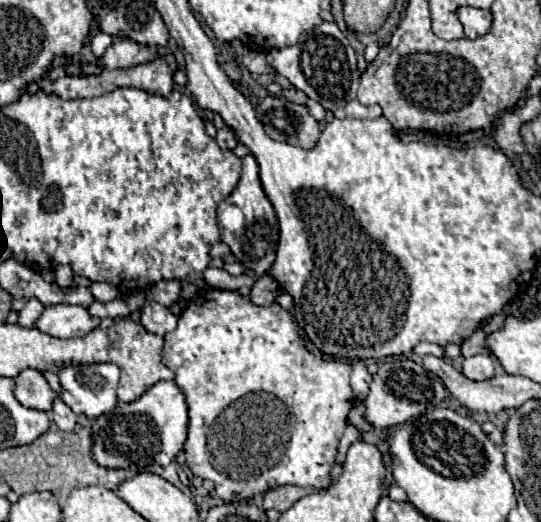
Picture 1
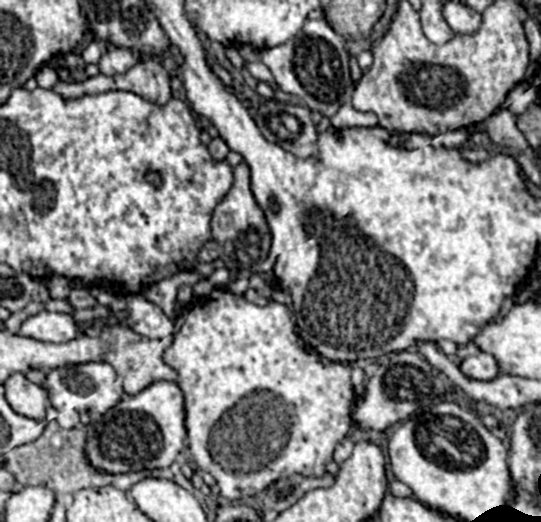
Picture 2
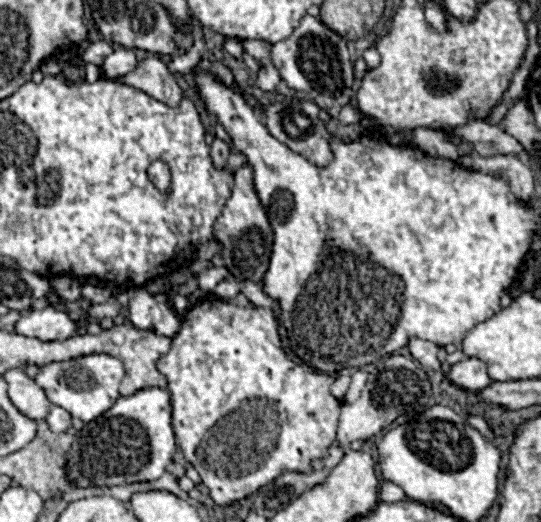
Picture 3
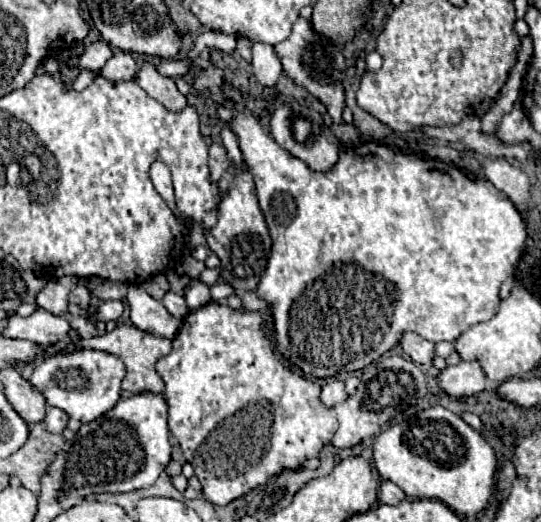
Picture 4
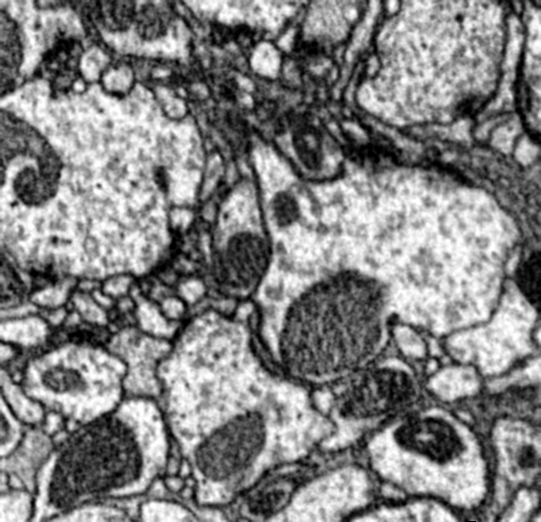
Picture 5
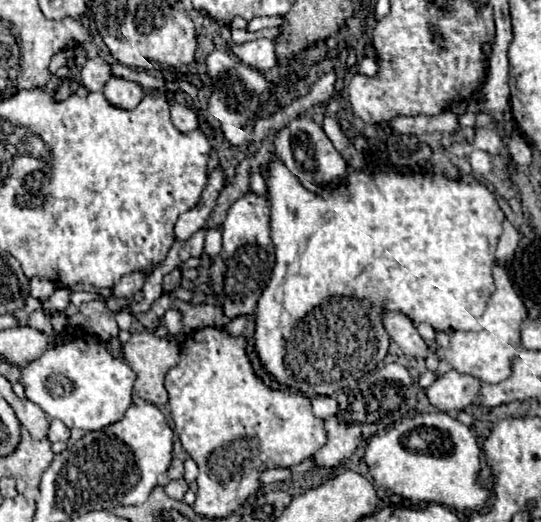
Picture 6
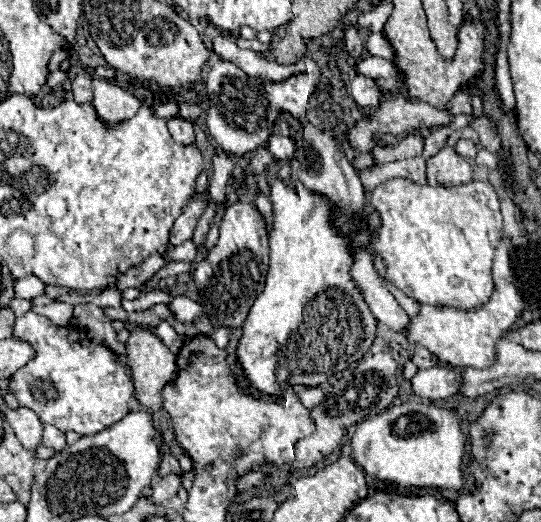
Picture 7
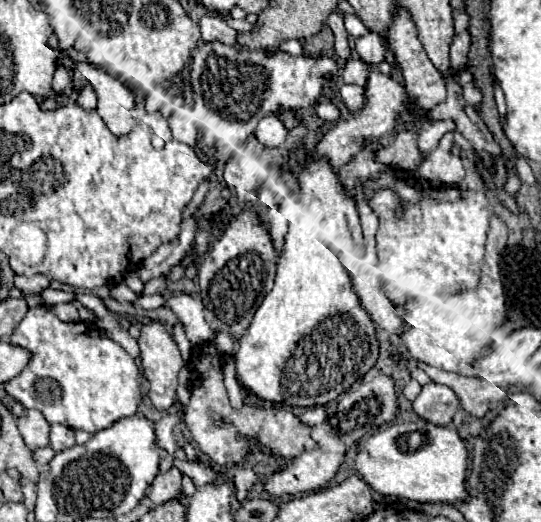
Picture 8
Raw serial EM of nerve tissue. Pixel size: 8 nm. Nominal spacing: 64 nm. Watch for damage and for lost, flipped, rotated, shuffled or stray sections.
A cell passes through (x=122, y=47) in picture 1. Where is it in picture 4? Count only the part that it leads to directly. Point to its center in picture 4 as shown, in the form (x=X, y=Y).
(x=122, y=68)

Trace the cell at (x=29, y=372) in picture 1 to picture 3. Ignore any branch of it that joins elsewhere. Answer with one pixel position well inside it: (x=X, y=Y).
(x=25, y=393)

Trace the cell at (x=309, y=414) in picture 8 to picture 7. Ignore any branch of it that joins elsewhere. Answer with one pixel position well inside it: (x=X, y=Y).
(x=311, y=397)

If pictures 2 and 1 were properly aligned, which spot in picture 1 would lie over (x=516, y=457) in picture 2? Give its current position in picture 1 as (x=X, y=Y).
(x=511, y=461)

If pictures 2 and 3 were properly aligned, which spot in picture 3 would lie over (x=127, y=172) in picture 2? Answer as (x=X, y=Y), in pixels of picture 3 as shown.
(x=132, y=168)

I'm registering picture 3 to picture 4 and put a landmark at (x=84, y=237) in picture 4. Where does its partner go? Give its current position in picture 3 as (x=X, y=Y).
(x=84, y=237)

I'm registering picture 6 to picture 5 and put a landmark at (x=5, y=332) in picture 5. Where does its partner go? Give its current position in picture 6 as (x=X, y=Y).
(x=11, y=337)

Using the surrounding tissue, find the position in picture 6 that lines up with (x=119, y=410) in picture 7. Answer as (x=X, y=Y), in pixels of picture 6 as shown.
(x=124, y=406)

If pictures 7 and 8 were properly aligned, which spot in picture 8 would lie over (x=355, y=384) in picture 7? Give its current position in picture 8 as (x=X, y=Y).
(x=365, y=400)

